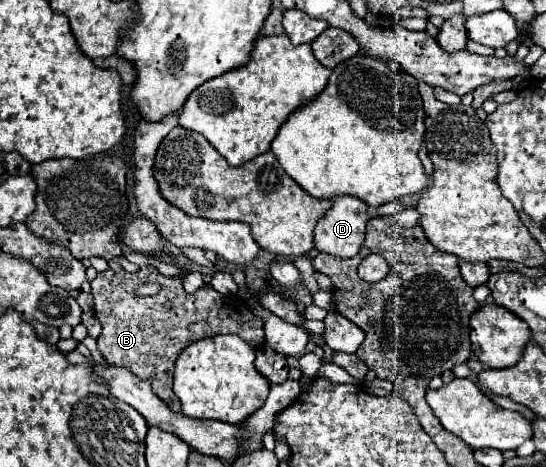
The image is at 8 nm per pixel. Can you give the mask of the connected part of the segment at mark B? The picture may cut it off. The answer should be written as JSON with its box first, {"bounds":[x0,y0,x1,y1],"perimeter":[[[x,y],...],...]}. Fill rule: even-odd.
{"bounds":[91,266,265,412],"perimeter":[[[141,266],[137,272],[105,270],[91,282],[93,310],[103,326],[97,338],[97,348],[109,364],[129,368],[141,380],[151,382],[151,390],[173,412],[181,412],[179,400],[171,390],[173,368],[177,356],[197,340],[217,334],[237,334],[255,350],[265,344],[263,322],[253,316],[249,306],[237,296],[219,294],[213,286],[205,284],[195,294],[187,294],[183,288],[183,276],[165,276],[155,266]],[[155,282],[161,290],[155,296],[137,296],[135,290],[143,284]]]}

